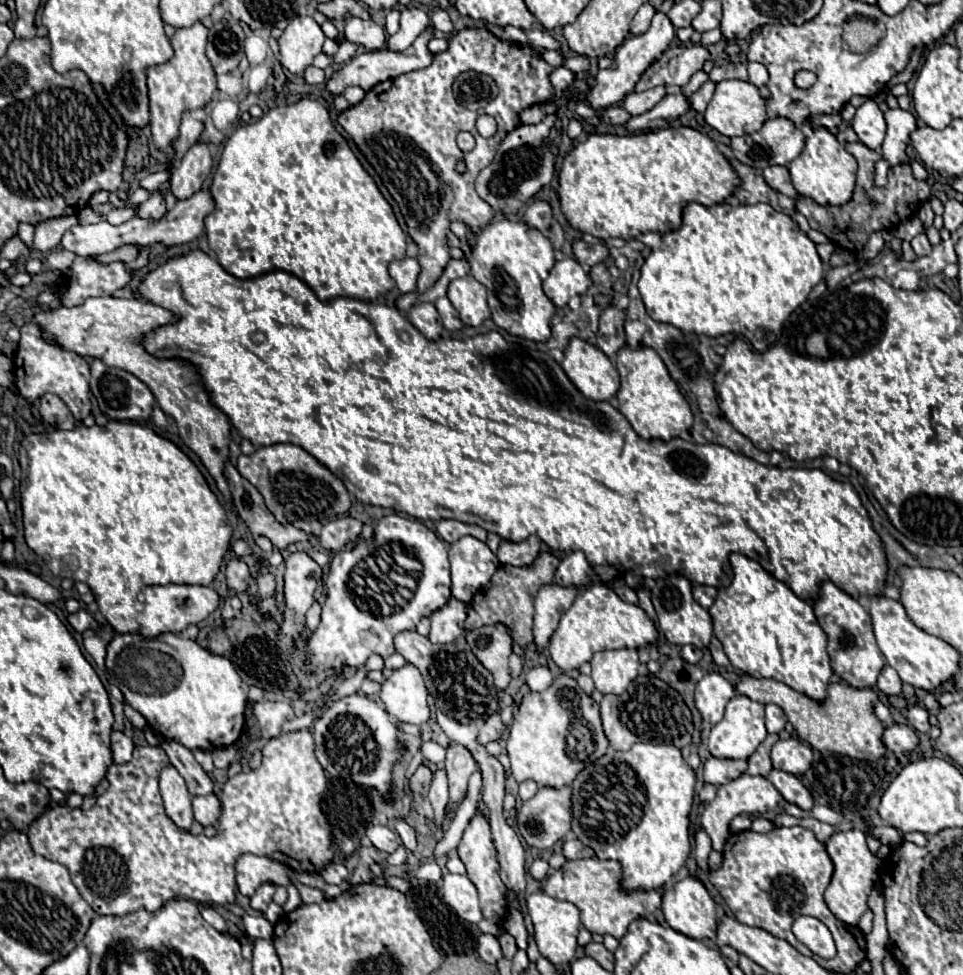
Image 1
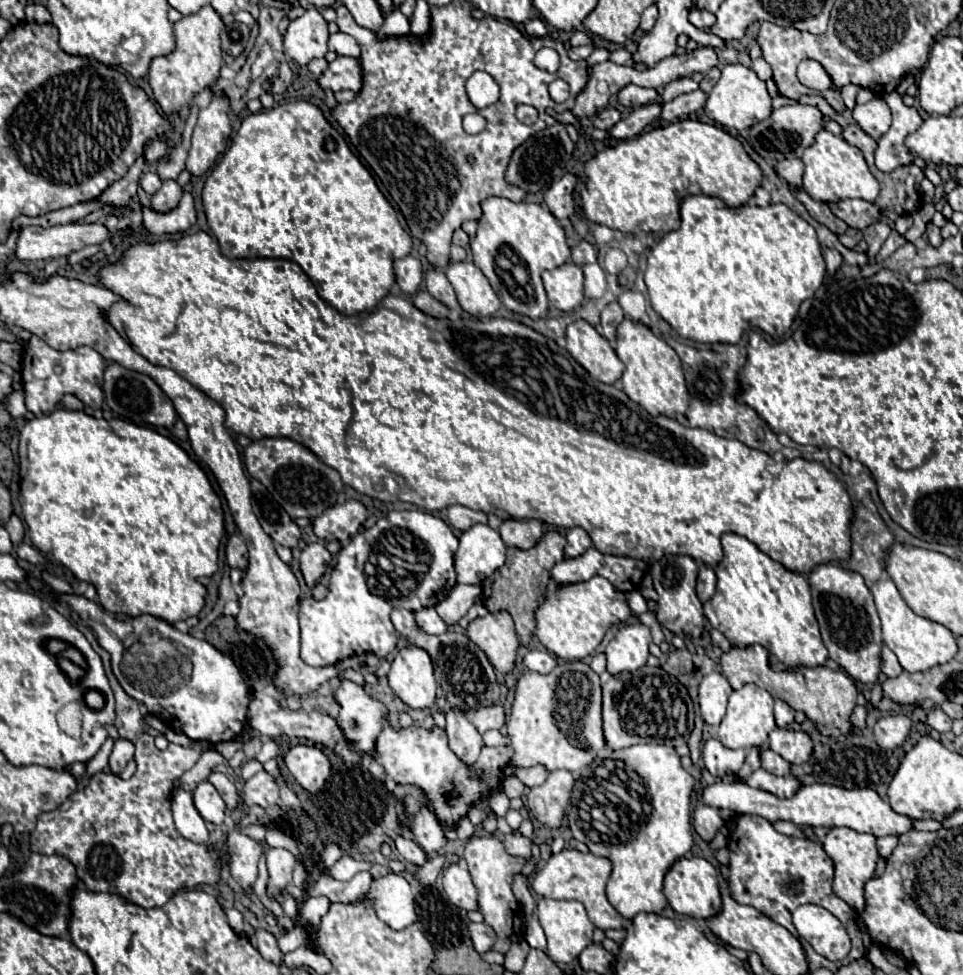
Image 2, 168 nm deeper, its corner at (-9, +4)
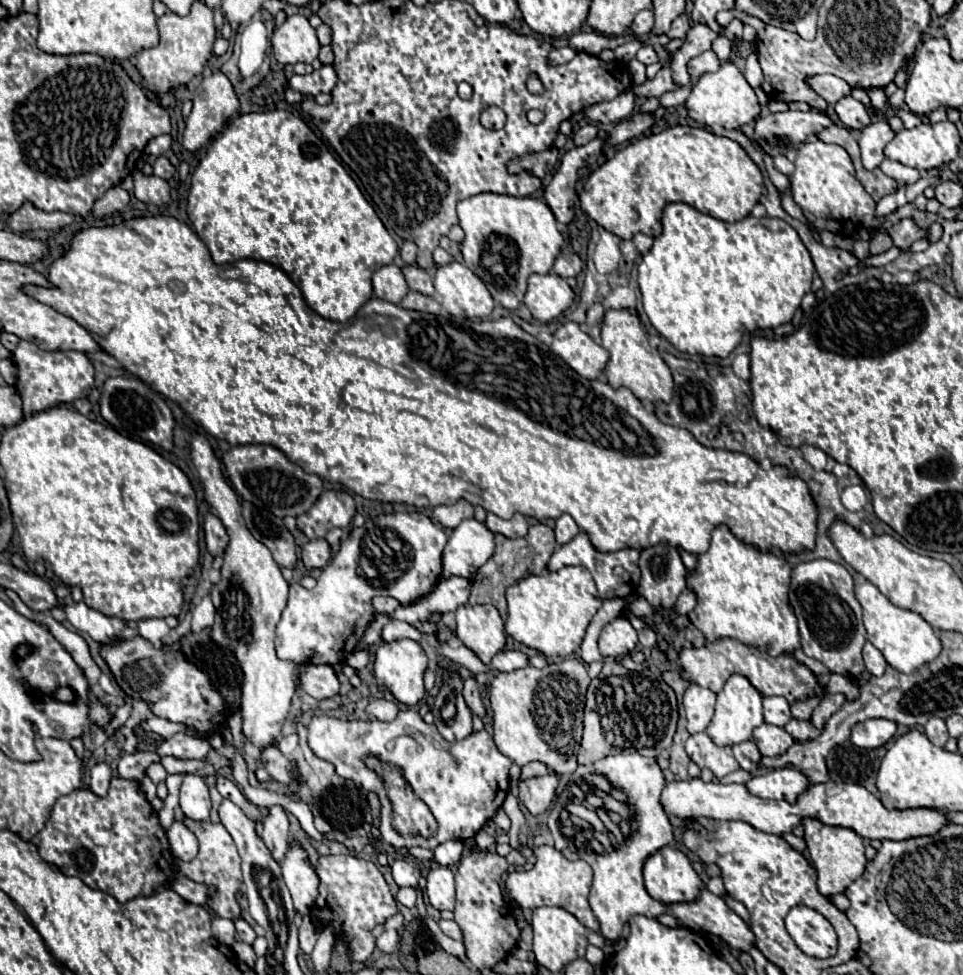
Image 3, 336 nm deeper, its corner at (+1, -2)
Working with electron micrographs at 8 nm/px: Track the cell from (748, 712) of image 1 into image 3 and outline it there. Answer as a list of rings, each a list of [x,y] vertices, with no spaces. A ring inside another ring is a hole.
[[[731,675],[725,683],[725,687],[717,693],[717,705],[715,715],[705,729],[705,733],[713,739],[717,745],[737,745],[751,739],[751,733],[755,727],[763,725],[763,707],[761,707],[761,693],[749,683],[743,675]]]

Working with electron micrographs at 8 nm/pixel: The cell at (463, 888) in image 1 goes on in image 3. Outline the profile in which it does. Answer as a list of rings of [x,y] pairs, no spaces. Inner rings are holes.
[[[435,867],[427,873],[427,885],[425,885],[425,891],[429,887],[429,903],[443,911],[443,909],[449,909],[453,911],[455,907],[455,881],[453,881],[453,873],[449,867]]]

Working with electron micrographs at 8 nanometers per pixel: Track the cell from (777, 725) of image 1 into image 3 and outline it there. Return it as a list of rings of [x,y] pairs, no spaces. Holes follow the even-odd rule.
[[[763,697],[763,711],[765,711],[765,721],[777,727],[785,727],[791,719],[789,711],[789,701],[785,697]]]

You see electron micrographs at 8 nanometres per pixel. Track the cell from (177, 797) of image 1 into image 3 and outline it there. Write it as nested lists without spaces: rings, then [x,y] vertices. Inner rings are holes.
[[[175,819],[167,833],[171,853],[181,861],[191,861],[197,857],[197,837],[181,823],[181,819]]]

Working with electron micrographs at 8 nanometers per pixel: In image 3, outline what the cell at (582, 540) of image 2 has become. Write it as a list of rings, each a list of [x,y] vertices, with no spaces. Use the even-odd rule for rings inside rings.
[[[565,513],[555,521],[555,537],[557,537],[559,545],[571,541],[577,533],[579,533],[579,527],[577,527],[577,523],[575,523],[575,519],[571,515]]]

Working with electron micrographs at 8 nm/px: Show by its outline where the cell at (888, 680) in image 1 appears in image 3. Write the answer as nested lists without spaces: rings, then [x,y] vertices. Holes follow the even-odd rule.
[[[869,641],[863,645],[863,661],[865,661],[865,669],[871,673],[871,675],[883,675],[885,673],[885,667],[887,667],[887,661],[885,657],[881,655],[879,649],[875,649]]]

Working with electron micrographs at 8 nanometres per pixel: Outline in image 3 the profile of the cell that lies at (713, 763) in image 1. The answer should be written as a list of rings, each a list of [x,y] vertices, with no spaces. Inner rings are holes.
[[[707,733],[691,735],[685,743],[685,751],[701,769],[711,769],[715,777],[723,777],[739,769],[739,763],[733,759],[731,747],[717,747]]]

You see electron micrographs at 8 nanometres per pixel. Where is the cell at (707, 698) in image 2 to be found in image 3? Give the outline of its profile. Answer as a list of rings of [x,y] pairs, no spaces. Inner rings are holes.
[[[689,685],[685,691],[683,707],[687,713],[687,731],[689,733],[701,733],[707,729],[713,709],[715,709],[715,693],[699,687],[699,685]]]

